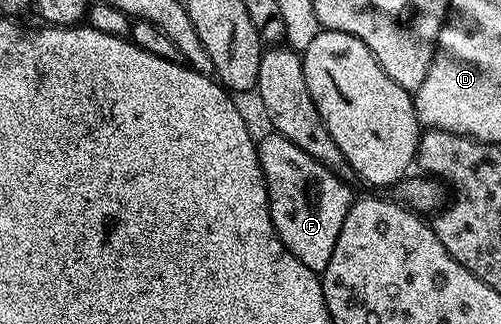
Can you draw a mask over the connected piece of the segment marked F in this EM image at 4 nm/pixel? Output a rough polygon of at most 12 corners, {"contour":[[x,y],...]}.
{"contour":[[274,130],[257,140],[285,250],[325,272],[355,193]]}

